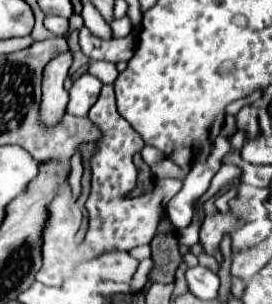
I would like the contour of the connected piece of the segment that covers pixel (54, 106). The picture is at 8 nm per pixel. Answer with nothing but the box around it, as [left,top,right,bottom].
[39,52,71,126]

